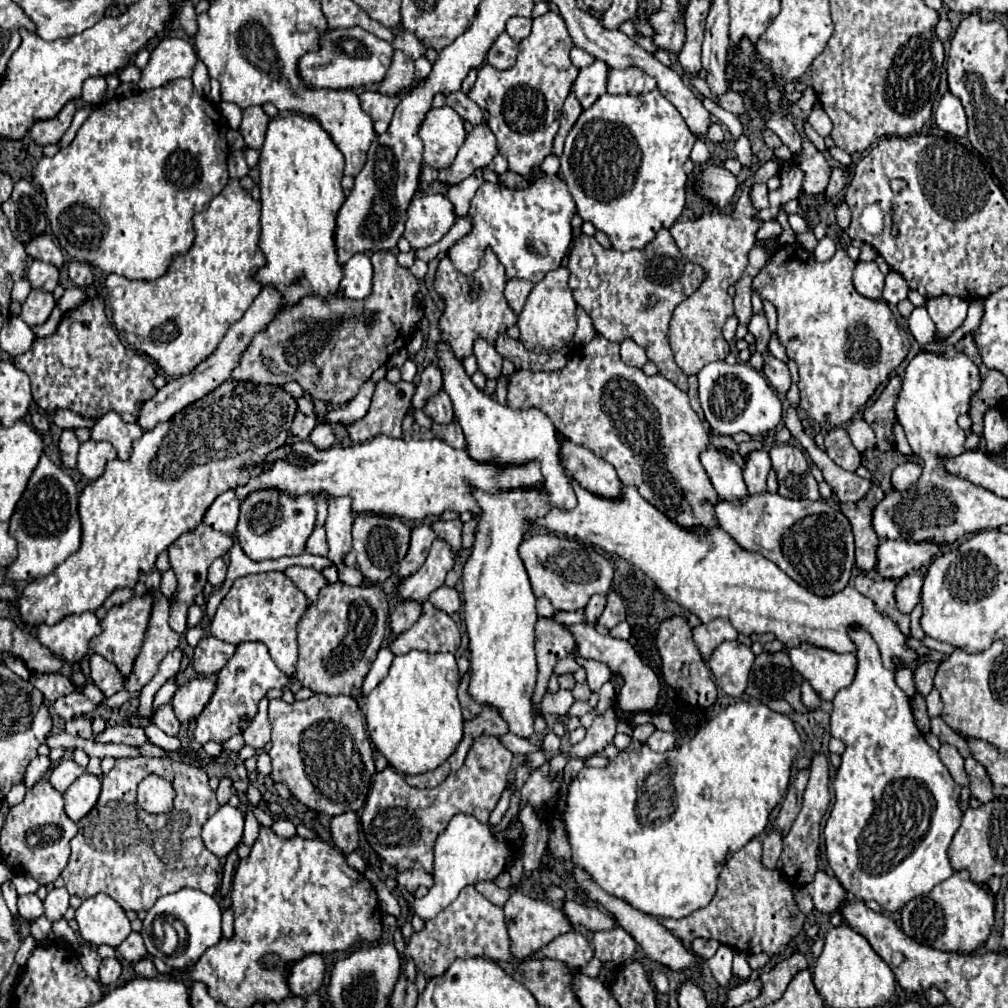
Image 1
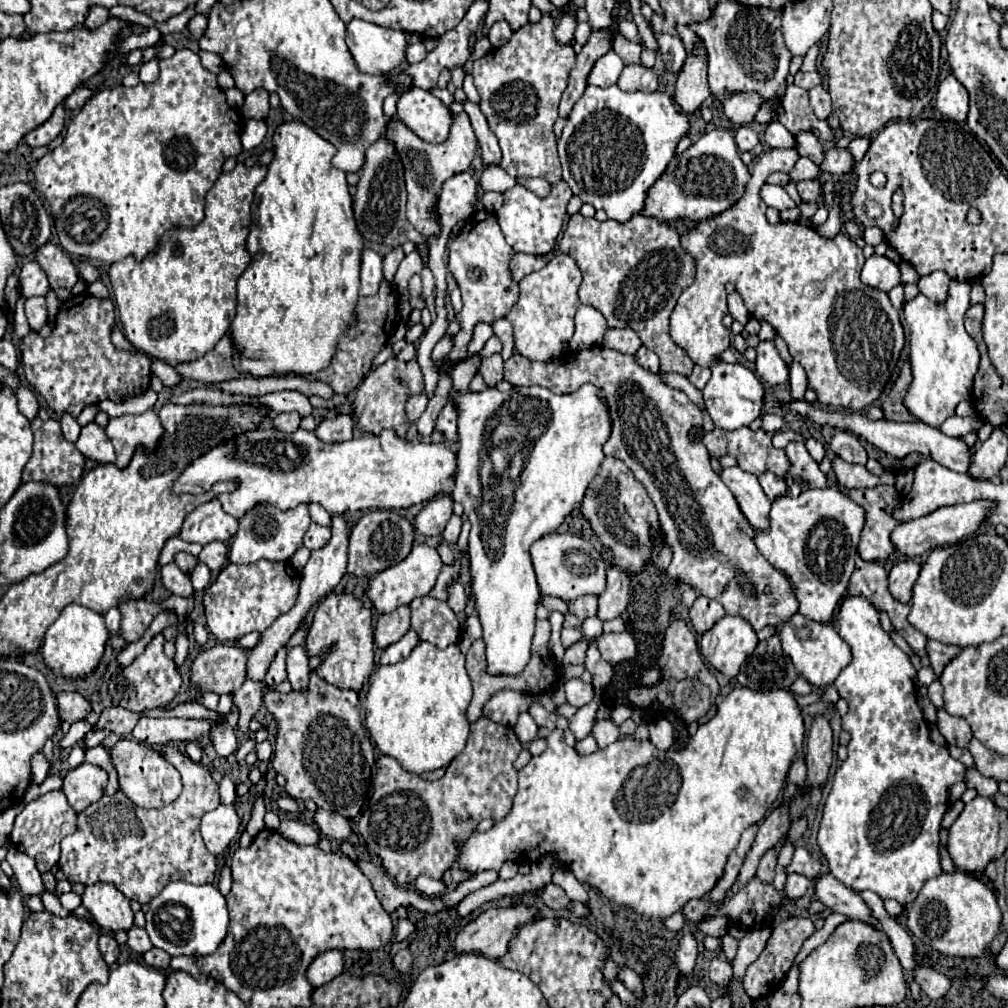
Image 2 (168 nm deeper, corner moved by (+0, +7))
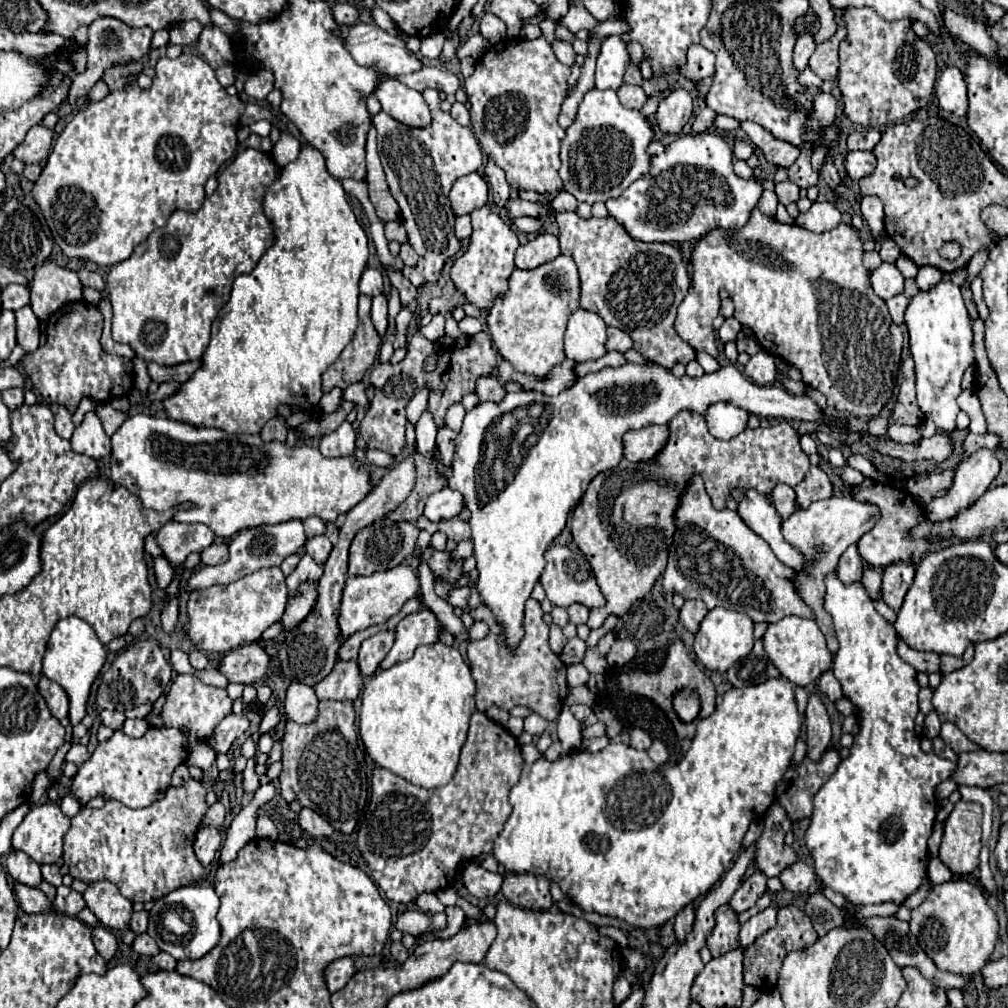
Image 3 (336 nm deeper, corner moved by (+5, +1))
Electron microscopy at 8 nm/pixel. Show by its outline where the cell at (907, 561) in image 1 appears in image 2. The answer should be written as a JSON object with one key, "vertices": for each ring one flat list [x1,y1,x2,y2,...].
{"vertices":[[976,499,976,501,970,501,970,503,964,503,964,505,950,505,950,507,940,507,936,511,932,511,930,515,924,515,924,517,918,517,918,519,912,519,912,521,906,521,906,523,900,523,890,539,894,543,894,547,906,555,906,557,912,557,912,555,924,555,936,547,942,547,942,545,954,545,956,541,960,539,966,539,970,537,972,533,976,533,984,519,992,513,992,509,996,507,994,501,988,501,988,499]]}

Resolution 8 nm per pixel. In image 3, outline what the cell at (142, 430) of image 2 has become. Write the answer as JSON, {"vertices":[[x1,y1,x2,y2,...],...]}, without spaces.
{"vertices":[[133,415,133,417,127,417,125,423,111,435,111,445,113,445,113,451,111,451,111,481,113,485,117,487,127,487,131,491,135,491,141,501,143,497,147,499,147,503,143,503,145,507,151,507,153,511,169,511,173,509,175,505,183,503,183,501,193,501,197,507,195,509,187,509,187,511,177,511,173,515,175,521,183,521,183,523,205,523,207,527,211,527,215,531,217,537,231,537,235,535,237,531,245,529,245,527,255,527,255,525,261,525,261,523,283,523,283,521,291,521,291,519,305,519,309,515,317,515,321,517,323,521,337,521,339,515,351,511,357,503,361,503,371,491,373,491,373,483,371,483,371,473,369,473,369,465,361,463,361,465,355,465,357,457,355,455,347,455,347,457,323,457,319,453,317,447,313,445,295,445,295,447,289,447,287,443,279,443,279,441,271,441,271,443,265,443,259,435,249,435,249,433,241,433,241,435,233,435,233,433,227,433,223,429,205,429,205,427,193,427,193,425,187,425,187,423,181,423,181,421,173,421,173,419,161,419,161,417,151,417,151,415]]}

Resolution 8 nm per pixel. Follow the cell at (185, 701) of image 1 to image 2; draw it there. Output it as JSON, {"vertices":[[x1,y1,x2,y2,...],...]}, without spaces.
{"vertices":[[234,643,202,651,192,665,192,687,198,691,230,693,246,681,248,651]]}

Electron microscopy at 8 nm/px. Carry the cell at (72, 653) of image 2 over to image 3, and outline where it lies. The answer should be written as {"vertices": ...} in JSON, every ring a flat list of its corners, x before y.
{"vertices":[[73,615,59,619,59,623,55,625,51,639,47,643,47,651,43,657,43,675,47,679,59,683,65,689,69,703,71,703,71,709,69,709,71,725,79,725,81,719,85,717,85,703,87,703,91,685,97,679,97,675,105,663,105,657,107,657,105,645,97,639,97,635,89,623,85,623,83,619,73,617]]}

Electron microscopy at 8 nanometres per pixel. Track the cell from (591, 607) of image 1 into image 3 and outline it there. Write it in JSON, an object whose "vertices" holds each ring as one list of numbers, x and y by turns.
{"vertices":[[575,603,575,605,567,607,567,613,569,613,569,621,571,621,571,623,575,623,575,625,579,625,579,623,587,623,589,609,587,609,585,605]]}

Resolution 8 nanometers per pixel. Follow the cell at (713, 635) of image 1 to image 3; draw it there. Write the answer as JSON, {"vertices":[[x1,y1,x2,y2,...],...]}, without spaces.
{"vertices":[[691,599,691,601,685,601,685,605,681,607,679,619,681,619,681,623,685,625,687,631,697,633,699,625,705,619,707,613,709,613,709,609,705,607,705,603,701,599]]}

